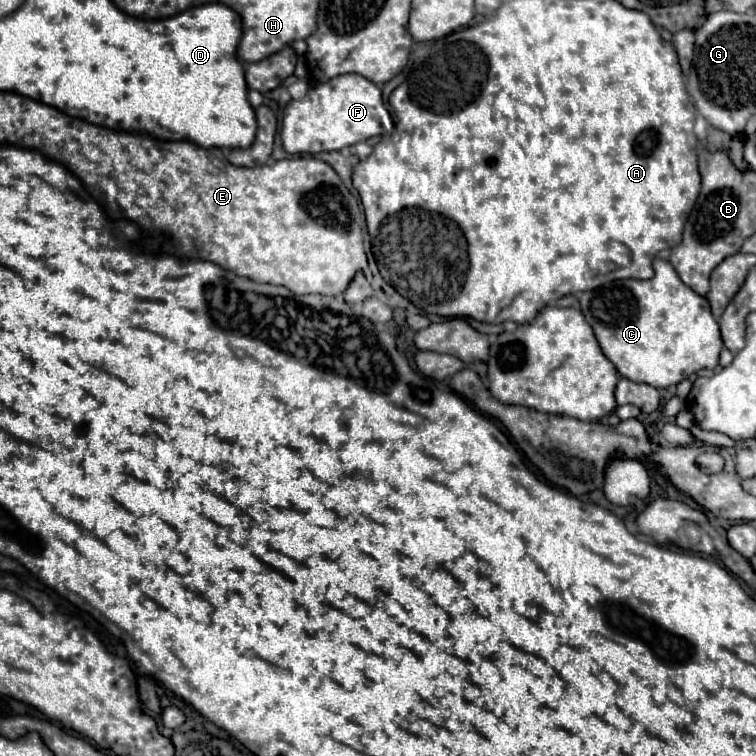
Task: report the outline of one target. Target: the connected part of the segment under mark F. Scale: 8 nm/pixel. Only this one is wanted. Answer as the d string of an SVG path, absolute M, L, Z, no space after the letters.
M342 74L310 88L300 100L290 100L284 110L280 136L288 154L318 154L342 150L372 136L390 135L393 119L382 98L382 90L360 74Z

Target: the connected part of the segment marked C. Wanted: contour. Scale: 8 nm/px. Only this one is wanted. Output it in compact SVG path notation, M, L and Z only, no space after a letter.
M654 260L654 276L650 280L616 280L602 288L584 292L580 296L580 310L586 322L592 326L596 340L606 354L606 358L616 366L622 378L632 382L644 382L654 388L668 388L686 380L690 374L708 368L714 370L718 366L722 336L718 322L710 312L710 304L704 296L690 290L670 266L668 260Z

